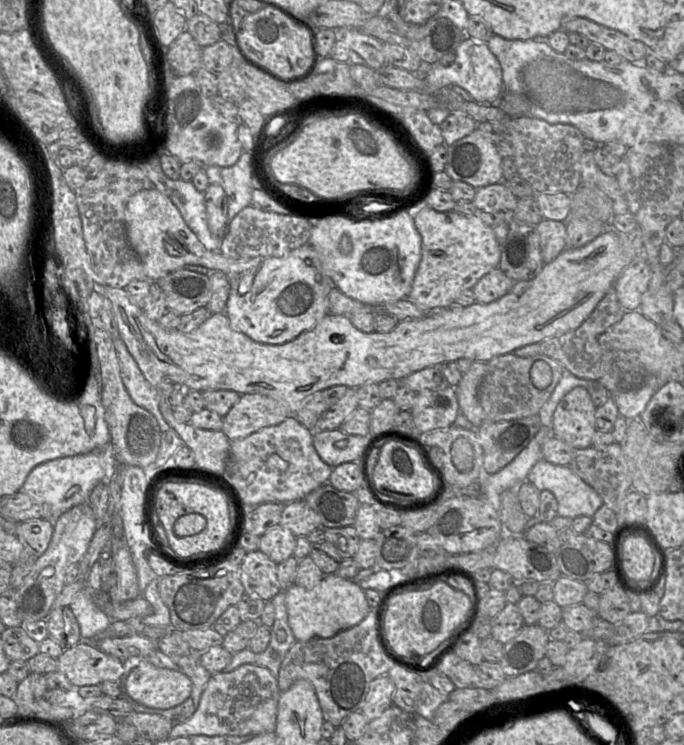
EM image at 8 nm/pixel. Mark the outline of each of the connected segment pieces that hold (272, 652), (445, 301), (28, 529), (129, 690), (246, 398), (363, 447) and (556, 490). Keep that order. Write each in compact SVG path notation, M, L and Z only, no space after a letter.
M284 591L274 596L271 602L275 609L275 620L270 628L270 641L267 648L260 653L254 653L246 648L233 654L231 661L222 672L231 672L243 664L252 664L267 668L277 679L281 662L296 639L288 624Z
M430 207L411 215L422 245L421 260L406 299L425 312L455 306L461 292L472 289L485 274L499 266L501 245L493 228L479 217L455 211L438 212Z
M30 519L18 522L15 526L15 534L34 554L43 554L53 535L52 519Z
M141 661L126 678L124 673L119 682L125 692L134 701L156 709L170 709L186 701L192 692L191 680L183 673L160 668L148 661Z
M259 393L242 394L223 417L223 433L232 440L242 439L262 428L274 426L290 416L287 405Z
M340 429L314 431L313 446L320 458L329 466L345 462L362 462L368 453L373 436L346 434Z
M543 458L530 470L527 481L539 491L551 492L557 501L557 516L574 519L592 517L603 506L598 493L570 468Z

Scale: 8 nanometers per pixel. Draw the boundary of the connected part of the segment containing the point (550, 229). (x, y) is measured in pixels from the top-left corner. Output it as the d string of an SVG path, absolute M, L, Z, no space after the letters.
M543 219L535 227L544 264L550 263L567 248L566 222Z

